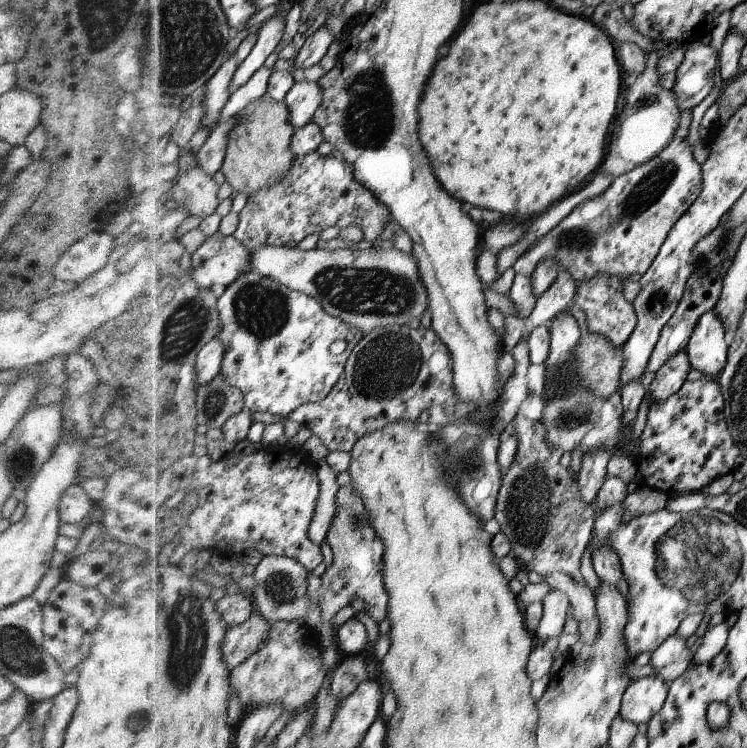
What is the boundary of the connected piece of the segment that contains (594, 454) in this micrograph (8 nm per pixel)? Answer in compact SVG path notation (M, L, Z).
M596 447L583 454L580 470L576 475L583 501L595 502L600 487L608 477L607 466L611 455L604 447Z

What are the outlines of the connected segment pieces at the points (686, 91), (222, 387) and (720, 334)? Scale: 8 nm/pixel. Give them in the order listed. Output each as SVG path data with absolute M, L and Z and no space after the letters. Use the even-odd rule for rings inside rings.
M689 43L684 58L676 69L676 78L671 90L681 111L698 106L714 86L714 67L718 58L712 45Z
M220 373L209 385L200 387L197 400L200 425L209 428L221 428L247 407L244 391L230 384L225 375Z
M713 310L705 312L698 319L685 348L691 368L715 379L728 364L729 343L722 323Z

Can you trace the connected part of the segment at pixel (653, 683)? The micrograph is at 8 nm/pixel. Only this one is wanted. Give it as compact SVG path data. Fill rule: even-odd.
M658 675L630 681L621 698L619 715L635 725L646 724L664 704L668 686Z

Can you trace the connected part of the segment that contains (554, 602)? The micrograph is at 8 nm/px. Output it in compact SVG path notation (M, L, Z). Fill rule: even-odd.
M550 589L548 594L542 599L543 615L535 630L540 642L551 638L558 638L563 632L568 606L571 605L568 595L564 591Z

